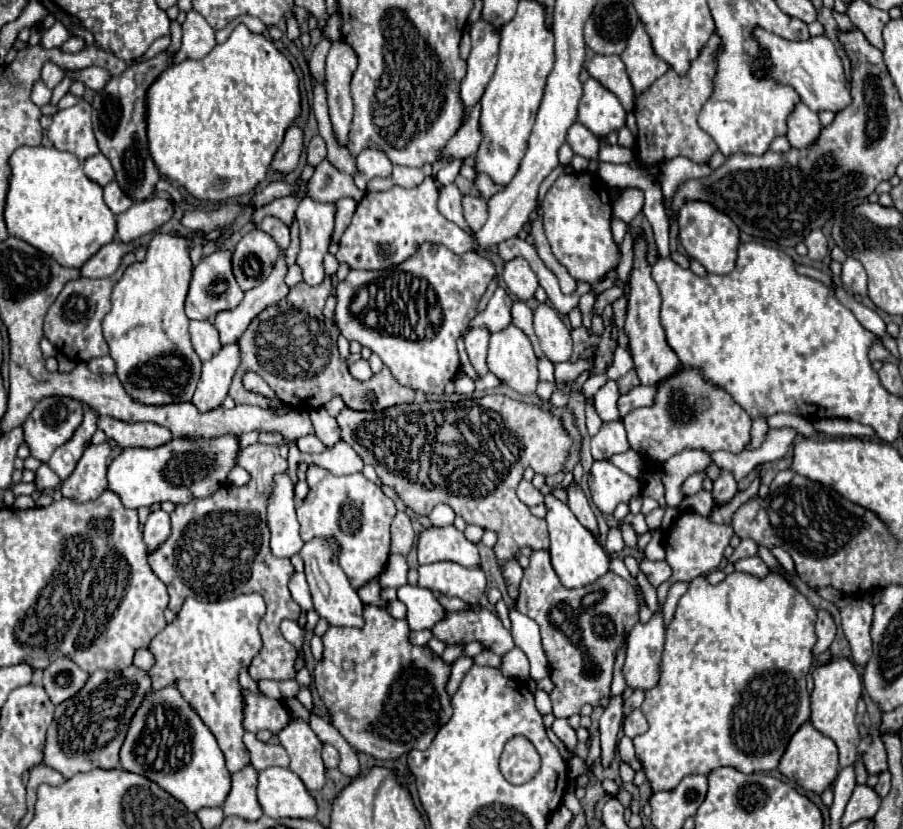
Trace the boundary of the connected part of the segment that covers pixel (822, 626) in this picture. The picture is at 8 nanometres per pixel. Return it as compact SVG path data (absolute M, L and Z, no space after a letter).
M816 610L818 614L818 620L816 620L816 636L818 636L818 642L814 646L814 654L820 654L824 650L828 650L830 642L834 640L836 636L836 624L834 624L834 618L828 610Z

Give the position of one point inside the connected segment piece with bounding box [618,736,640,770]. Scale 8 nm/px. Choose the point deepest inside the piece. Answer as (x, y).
(625, 747)

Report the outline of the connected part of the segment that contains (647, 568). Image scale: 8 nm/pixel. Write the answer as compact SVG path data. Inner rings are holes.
M642 560L640 562L640 570L648 576L650 584L654 588L658 588L662 582L666 582L670 578L670 566L666 564L666 560L658 560L658 562L652 562L652 560Z

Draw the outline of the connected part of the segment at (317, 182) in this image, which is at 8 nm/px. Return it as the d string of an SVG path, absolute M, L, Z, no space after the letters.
M322 160L320 166L316 166L314 176L308 182L308 192L306 192L306 196L320 202L336 202L346 196L360 202L364 194L366 190L360 190L354 184L354 176L338 172L328 160Z

